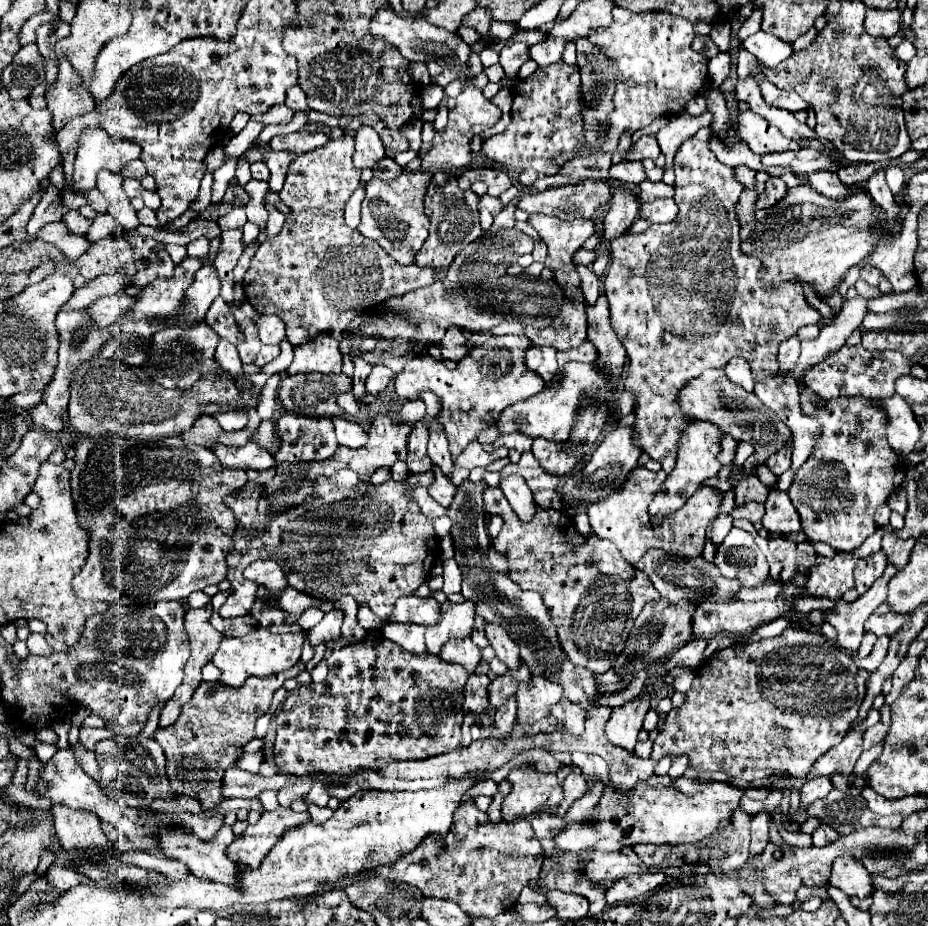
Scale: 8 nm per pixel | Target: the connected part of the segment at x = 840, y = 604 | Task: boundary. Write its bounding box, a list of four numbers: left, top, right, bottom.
[824,566,896,652]

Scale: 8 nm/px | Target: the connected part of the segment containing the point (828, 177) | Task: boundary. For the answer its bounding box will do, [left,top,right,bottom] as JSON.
[808,172,850,200]

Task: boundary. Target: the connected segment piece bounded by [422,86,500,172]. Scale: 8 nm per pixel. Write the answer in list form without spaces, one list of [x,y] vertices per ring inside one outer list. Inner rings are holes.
[[[468,86],[456,102],[456,108],[450,110],[448,114],[448,126],[444,130],[440,130],[434,140],[432,140],[432,150],[428,150],[422,156],[422,170],[430,170],[430,172],[438,172],[438,170],[450,170],[450,168],[460,168],[460,166],[468,166],[472,160],[472,152],[468,148],[468,142],[474,134],[488,130],[490,126],[494,126],[500,118],[500,110],[482,96],[482,90],[476,90],[472,86]]]

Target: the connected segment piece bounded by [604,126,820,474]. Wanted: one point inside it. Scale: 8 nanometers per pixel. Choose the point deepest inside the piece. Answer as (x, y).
(683, 298)

